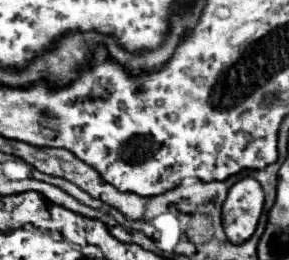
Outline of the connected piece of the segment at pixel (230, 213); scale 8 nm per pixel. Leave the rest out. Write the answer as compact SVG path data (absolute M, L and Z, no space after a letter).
M252 176L240 178L230 190L222 206L222 224L228 240L240 244L248 240L258 224L264 206L264 192L260 182Z

